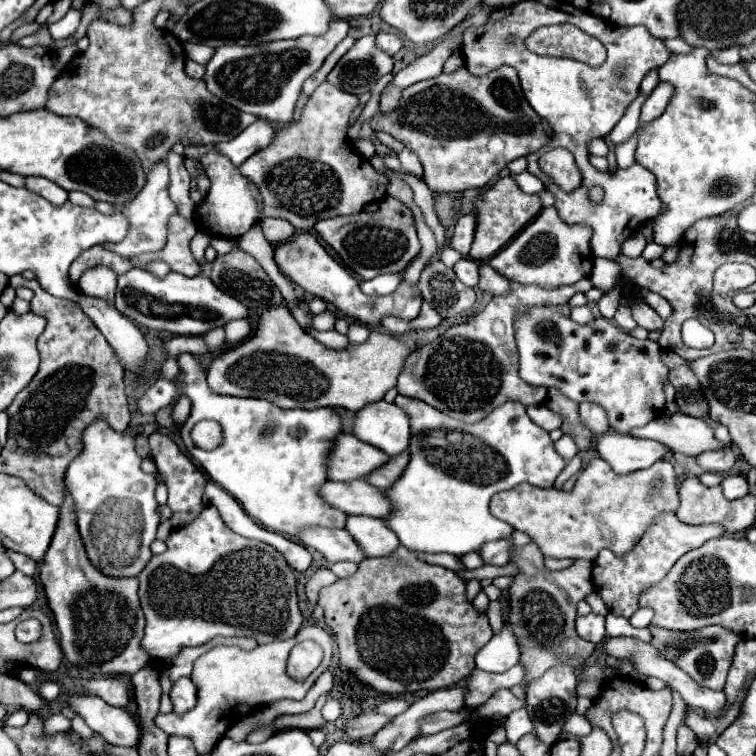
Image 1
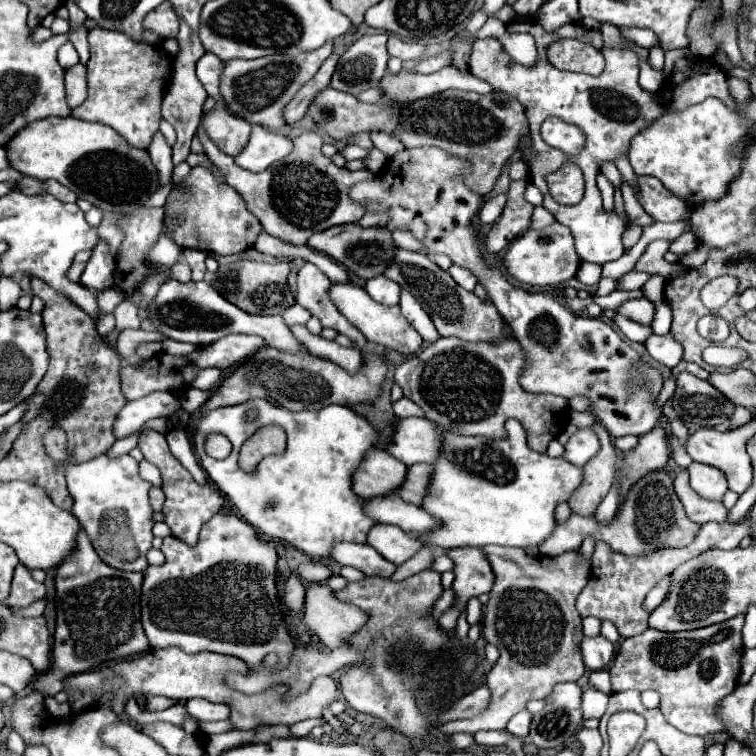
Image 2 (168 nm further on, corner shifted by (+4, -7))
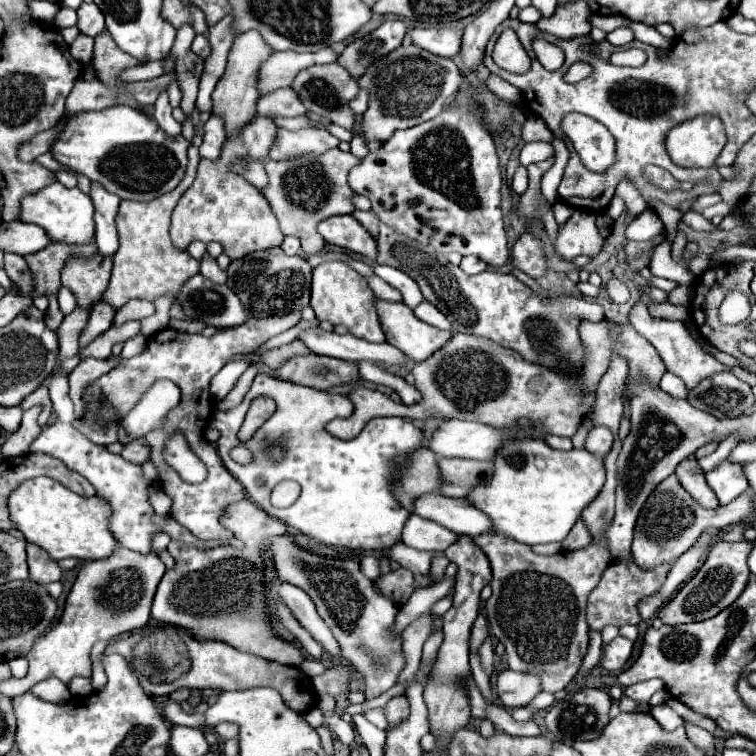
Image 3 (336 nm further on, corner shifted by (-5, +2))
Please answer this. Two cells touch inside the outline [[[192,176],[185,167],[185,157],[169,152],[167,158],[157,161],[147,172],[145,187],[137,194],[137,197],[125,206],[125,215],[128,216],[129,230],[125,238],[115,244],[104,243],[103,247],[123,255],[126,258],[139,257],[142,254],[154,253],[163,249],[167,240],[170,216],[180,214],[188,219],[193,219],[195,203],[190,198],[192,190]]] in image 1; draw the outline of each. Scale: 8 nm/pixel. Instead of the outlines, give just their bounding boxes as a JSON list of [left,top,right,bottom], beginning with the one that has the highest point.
[[167,152,195,219],[103,158,177,258]]

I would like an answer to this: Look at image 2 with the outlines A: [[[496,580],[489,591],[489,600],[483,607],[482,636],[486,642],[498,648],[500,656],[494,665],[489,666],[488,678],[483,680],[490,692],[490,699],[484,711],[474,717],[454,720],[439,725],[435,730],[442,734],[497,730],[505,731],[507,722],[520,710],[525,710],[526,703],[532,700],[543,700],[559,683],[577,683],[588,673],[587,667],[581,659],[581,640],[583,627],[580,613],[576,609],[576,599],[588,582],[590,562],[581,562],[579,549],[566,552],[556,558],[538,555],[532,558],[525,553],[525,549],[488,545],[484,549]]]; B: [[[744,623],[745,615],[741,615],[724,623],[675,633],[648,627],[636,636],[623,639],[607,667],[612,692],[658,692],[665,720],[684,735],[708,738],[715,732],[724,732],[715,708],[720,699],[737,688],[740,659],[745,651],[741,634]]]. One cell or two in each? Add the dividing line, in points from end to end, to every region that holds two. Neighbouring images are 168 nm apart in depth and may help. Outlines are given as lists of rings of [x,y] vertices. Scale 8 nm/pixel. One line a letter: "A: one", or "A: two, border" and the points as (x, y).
A: one
B: one

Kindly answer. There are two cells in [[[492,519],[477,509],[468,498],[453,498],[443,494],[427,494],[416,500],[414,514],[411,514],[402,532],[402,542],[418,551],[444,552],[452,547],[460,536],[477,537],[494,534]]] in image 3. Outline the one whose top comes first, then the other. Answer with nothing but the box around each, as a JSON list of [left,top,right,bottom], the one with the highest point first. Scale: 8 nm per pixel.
[[414,494,495,537],[402,514,460,552]]

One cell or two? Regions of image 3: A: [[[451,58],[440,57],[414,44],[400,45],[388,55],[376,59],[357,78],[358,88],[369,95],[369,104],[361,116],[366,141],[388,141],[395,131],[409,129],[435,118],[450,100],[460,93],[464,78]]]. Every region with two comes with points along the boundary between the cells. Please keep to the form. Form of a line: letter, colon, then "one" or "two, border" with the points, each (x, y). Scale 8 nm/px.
A: one

